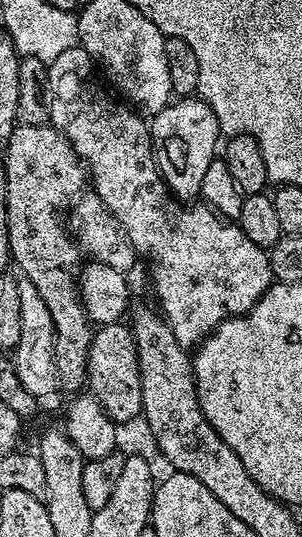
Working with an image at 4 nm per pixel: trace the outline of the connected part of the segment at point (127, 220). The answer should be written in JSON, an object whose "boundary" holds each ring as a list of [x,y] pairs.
{"boundary":[[[76,46],[64,50],[52,60],[48,70],[49,124],[69,139],[91,177],[92,191],[105,203],[105,208],[117,221],[138,257],[153,263],[153,284],[157,287],[159,306],[179,346],[186,350],[196,349],[207,334],[225,320],[250,312],[255,302],[259,302],[262,294],[274,283],[268,251],[255,246],[255,242],[243,234],[240,224],[218,216],[205,202],[189,202],[184,206],[180,203],[157,204],[167,196],[167,185],[151,147],[150,125],[146,121],[144,124],[140,120],[142,117],[128,103],[116,104],[113,101],[112,94],[101,85],[95,61],[85,48]]]}

